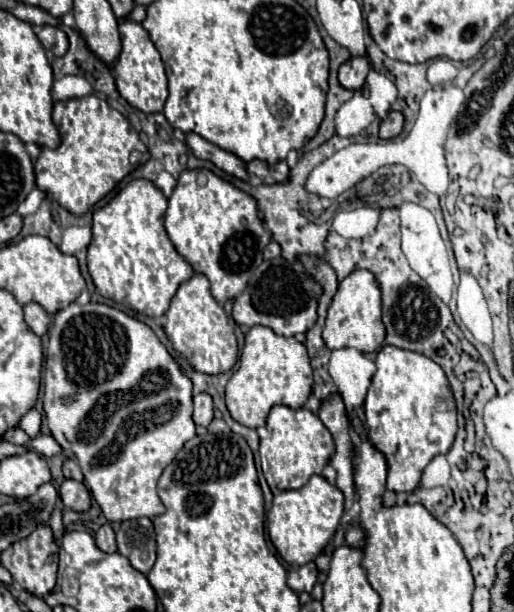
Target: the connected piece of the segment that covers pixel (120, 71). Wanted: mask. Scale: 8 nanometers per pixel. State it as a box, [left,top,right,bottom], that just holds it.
[114,21,168,113]

